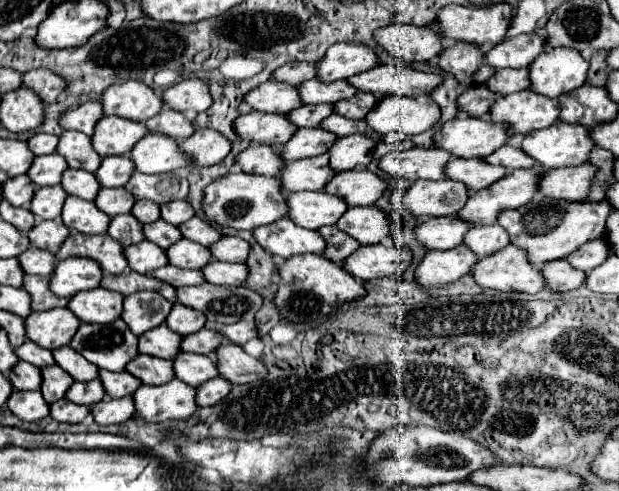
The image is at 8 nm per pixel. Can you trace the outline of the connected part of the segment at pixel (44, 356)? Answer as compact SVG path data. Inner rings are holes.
M26 340L22 346L18 346L16 348L16 354L18 354L18 358L22 358L22 360L26 360L26 362L38 366L38 368L46 368L46 366L56 364L54 362L54 356L52 356L52 350L40 348L32 340Z

